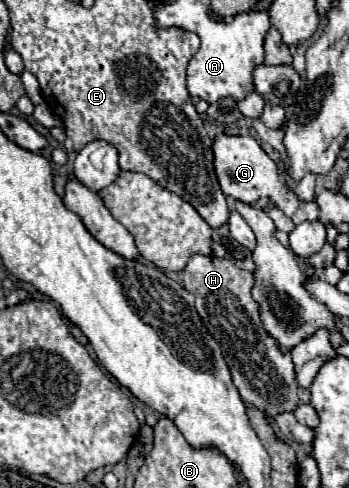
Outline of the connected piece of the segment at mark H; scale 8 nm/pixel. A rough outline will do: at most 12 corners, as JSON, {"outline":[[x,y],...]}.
{"outline":[[193,255],[183,287],[241,399],[297,409],[291,351],[261,325],[255,277]]}

